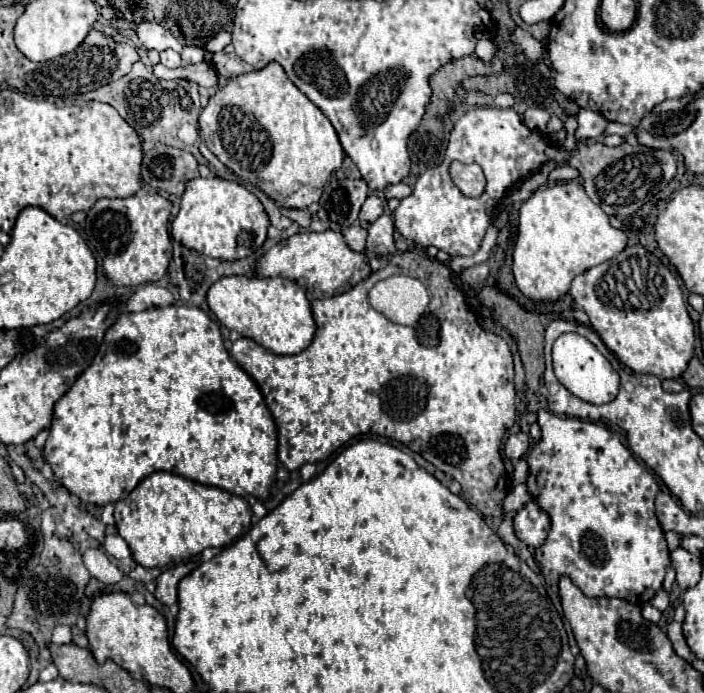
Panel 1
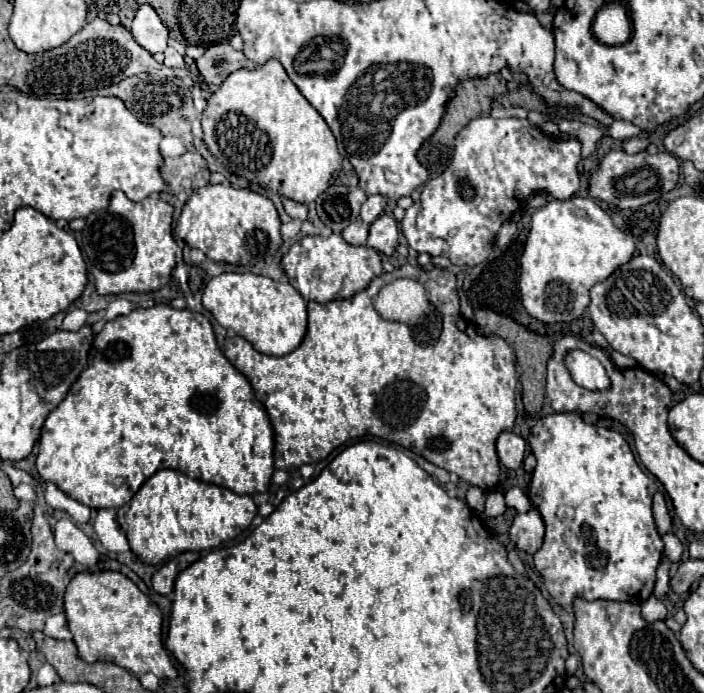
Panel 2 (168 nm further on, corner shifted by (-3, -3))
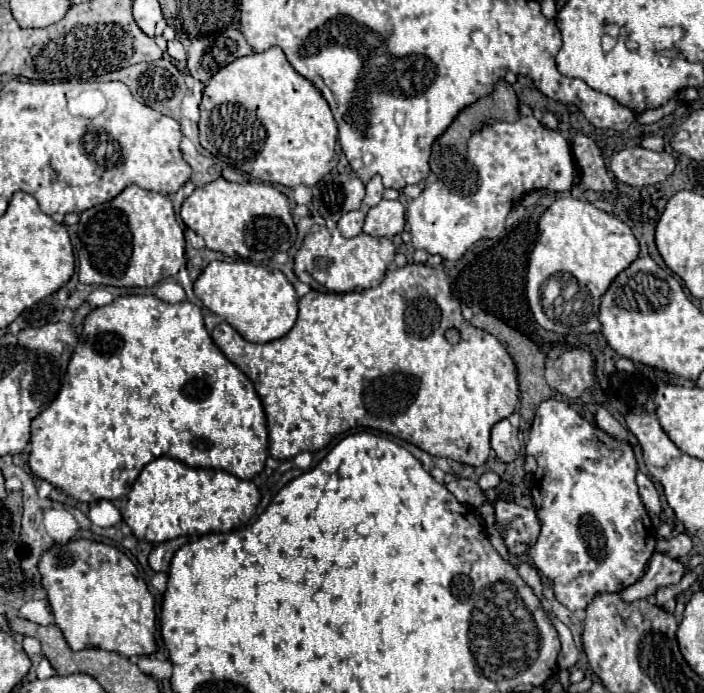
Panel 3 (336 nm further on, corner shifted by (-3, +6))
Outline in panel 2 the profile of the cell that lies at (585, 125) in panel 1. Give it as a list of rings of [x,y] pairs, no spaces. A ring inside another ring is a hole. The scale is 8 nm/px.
[[[482,115],[472,119],[458,135],[454,145],[454,157],[446,171],[430,181],[426,181],[420,199],[406,209],[406,215],[400,223],[400,229],[412,249],[418,253],[430,253],[448,257],[454,265],[472,267],[486,261],[494,249],[494,237],[504,221],[520,207],[522,195],[530,197],[534,191],[546,191],[554,199],[570,199],[578,187],[580,177],[576,165],[580,161],[582,143],[578,139],[552,139],[546,137],[538,127],[530,125],[528,119],[494,119],[490,115]],[[462,185],[474,189],[472,197],[462,193]]]

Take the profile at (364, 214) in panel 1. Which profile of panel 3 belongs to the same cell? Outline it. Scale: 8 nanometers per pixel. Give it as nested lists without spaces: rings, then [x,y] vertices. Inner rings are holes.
[[[374,176],[374,178],[366,184],[366,198],[364,198],[364,204],[366,204],[366,206],[376,206],[376,204],[382,200],[382,194],[384,194],[382,178],[380,178],[380,176]]]

